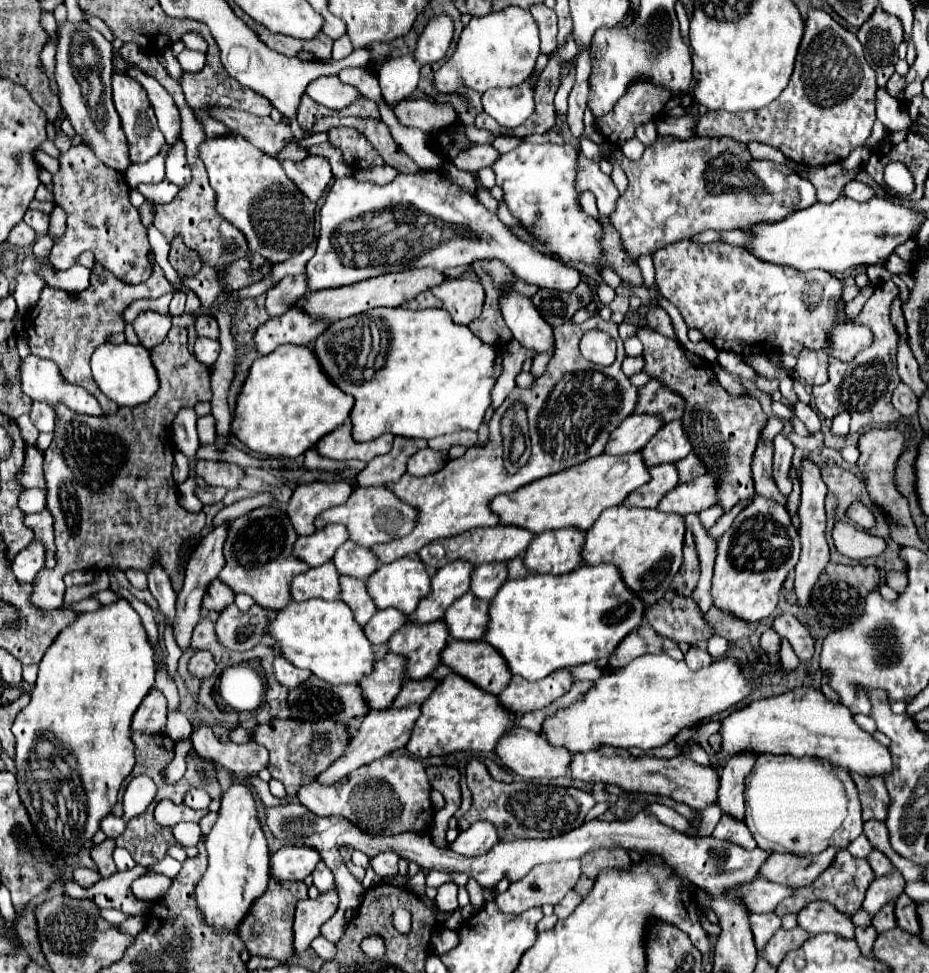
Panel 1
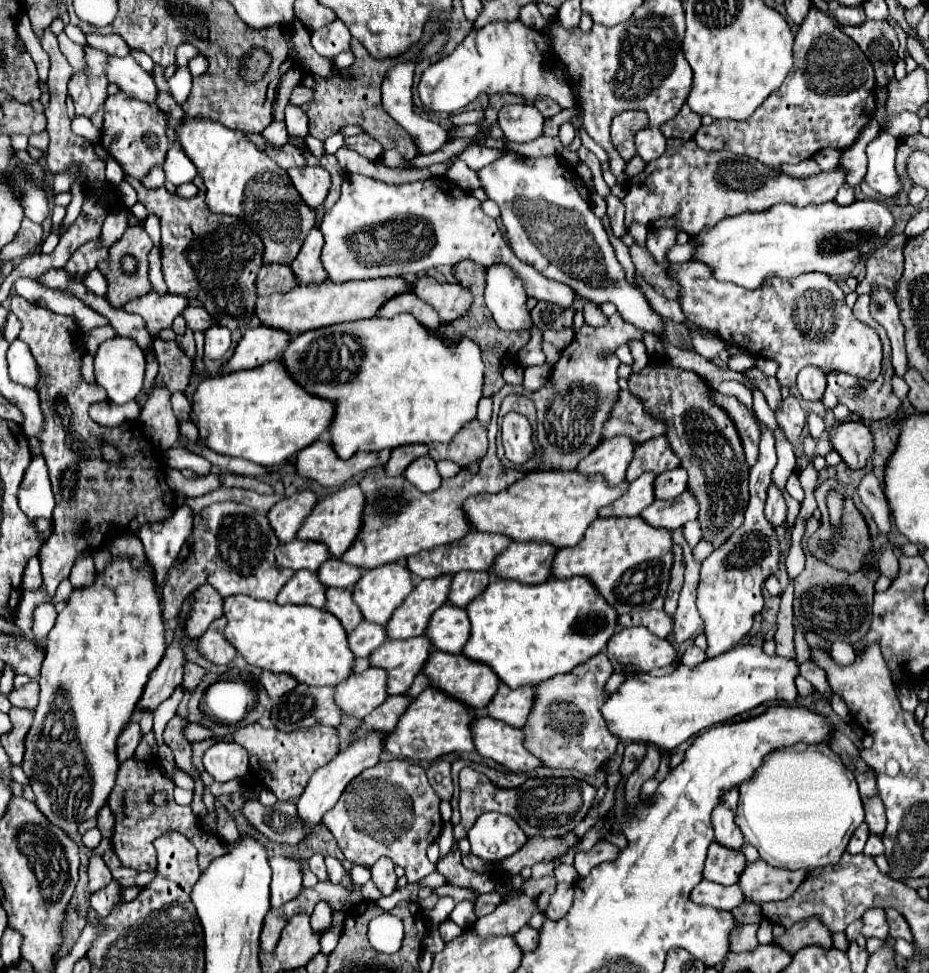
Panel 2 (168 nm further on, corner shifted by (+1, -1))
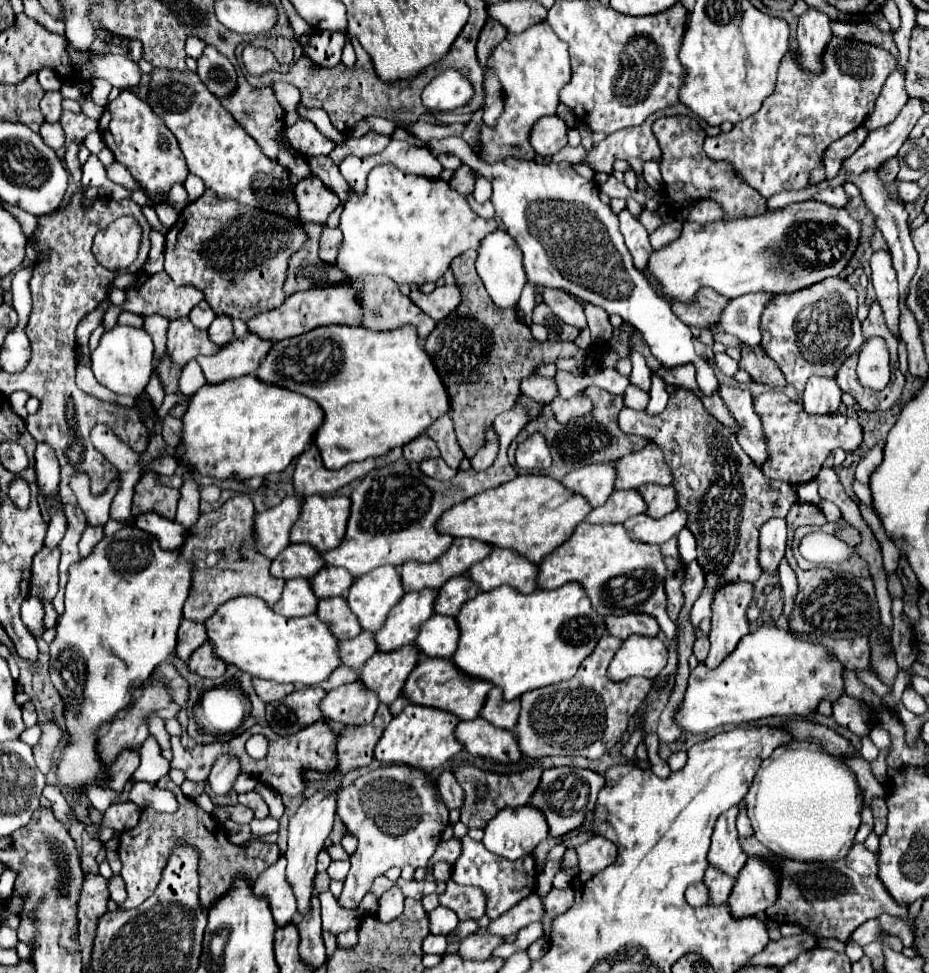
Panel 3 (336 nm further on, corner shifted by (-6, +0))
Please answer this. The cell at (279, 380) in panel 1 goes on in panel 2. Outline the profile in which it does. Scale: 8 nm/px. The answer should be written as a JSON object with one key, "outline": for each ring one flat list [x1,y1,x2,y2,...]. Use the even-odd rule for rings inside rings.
{"outline":[[282,359,268,361,256,369,234,371,222,377,210,377,200,383,192,399,192,421,198,425,200,437,206,439,208,447,216,453,224,453,230,457,242,457,262,467,274,467,288,459,292,459,298,451,314,443,330,429,336,405,330,399,314,397,300,389,300,385,286,373,286,365,282,367]]}

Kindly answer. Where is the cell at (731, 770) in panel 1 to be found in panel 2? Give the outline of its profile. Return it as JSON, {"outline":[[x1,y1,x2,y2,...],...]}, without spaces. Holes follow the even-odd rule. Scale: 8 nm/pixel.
{"outline":[[738,787,726,791,712,811,712,825,714,825,714,841,720,845,740,849,744,843,744,835,736,825,736,801,738,801]]}

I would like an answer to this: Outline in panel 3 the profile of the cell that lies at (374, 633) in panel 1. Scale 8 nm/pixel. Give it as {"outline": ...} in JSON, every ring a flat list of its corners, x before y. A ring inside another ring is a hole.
{"outline":[[361,632,353,640,341,640,337,650,339,650,341,666,359,670,377,652,377,646,373,644,373,632]]}

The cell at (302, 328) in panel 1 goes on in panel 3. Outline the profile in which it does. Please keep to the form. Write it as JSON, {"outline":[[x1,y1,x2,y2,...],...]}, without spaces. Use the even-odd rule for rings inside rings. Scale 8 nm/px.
{"outline":[[247,334,241,340,231,340,223,346,217,356,197,356,205,380,209,384,219,384,223,380,239,378,257,372,257,364,265,358,265,352,271,348,271,342,261,340,255,334]]}

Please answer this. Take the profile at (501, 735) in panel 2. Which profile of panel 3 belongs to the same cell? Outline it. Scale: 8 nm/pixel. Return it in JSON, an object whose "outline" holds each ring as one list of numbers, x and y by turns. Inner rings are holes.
{"outline":[[481,718,459,722,455,728,455,738,463,744,465,752,473,756,491,758,501,764,517,762,521,758,519,744,513,732,503,728,493,728,493,724]]}

